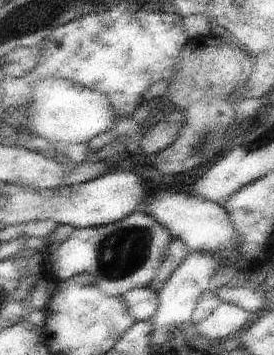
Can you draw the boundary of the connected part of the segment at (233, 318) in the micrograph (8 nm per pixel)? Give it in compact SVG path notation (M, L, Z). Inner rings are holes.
M221 301L221 304L205 318L202 330L220 338L238 336L245 327L248 327L254 317L248 310L235 303Z

